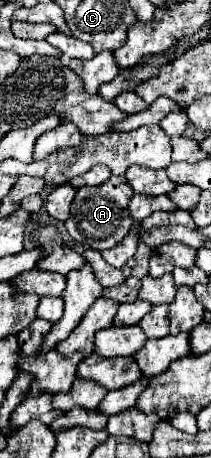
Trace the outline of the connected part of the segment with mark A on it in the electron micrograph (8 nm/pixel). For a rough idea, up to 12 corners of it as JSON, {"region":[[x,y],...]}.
{"region":[[120,176],[82,186],[64,222],[72,244],[108,250],[132,228]]}

